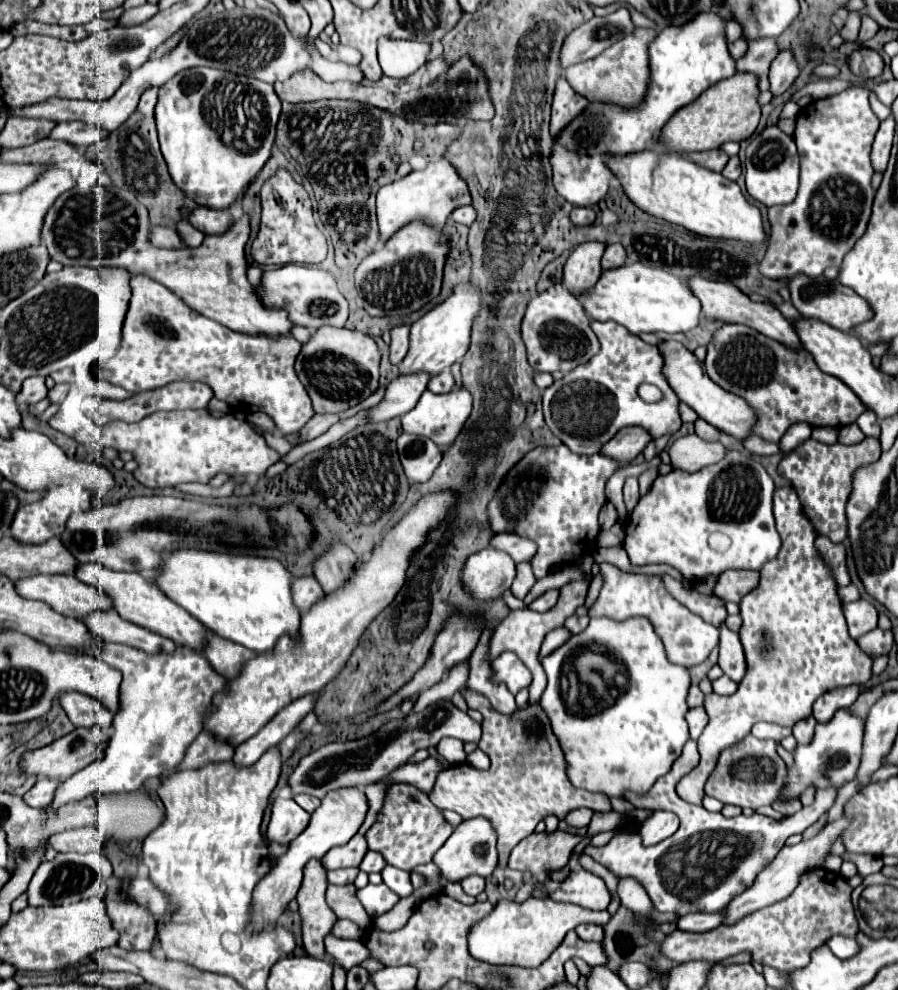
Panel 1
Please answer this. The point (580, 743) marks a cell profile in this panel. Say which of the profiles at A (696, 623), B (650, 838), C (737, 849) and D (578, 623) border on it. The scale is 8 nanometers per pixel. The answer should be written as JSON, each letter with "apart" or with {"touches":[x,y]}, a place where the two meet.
{"A":{"touches":[653,631]},"B":"apart","C":{"touches":[661,776]},"D":{"touches":[583,630]}}

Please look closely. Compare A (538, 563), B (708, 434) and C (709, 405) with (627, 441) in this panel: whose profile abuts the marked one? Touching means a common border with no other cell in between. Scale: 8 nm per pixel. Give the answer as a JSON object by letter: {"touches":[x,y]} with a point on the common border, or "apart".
{"A":{"touches":[611,457]},"B":"apart","C":"apart"}

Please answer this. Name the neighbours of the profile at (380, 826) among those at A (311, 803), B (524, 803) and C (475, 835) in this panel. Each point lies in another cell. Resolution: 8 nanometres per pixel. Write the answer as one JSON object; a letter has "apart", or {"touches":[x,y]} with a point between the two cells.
{"A":"apart","B":{"touches":[433,802]},"C":{"touches":[441,845]}}

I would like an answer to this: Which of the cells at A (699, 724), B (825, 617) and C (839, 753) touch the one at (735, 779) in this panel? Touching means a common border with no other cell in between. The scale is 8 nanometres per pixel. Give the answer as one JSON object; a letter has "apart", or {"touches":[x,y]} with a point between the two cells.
{"A":"apart","B":{"touches":[717,760]},"C":{"touches":[784,784]}}

